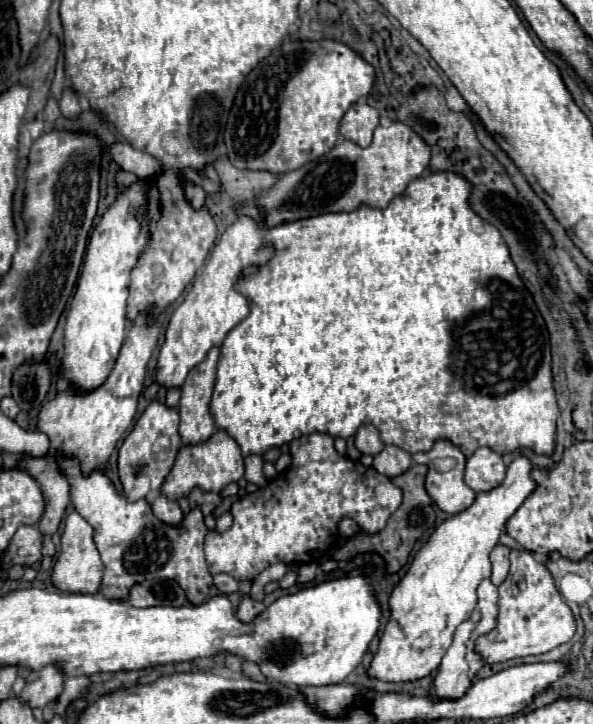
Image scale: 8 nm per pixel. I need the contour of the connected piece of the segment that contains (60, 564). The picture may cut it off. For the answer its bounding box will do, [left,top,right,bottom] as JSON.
[53,511,103,593]

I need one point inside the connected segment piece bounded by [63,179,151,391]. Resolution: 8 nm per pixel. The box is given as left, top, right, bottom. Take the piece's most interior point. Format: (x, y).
(95, 330)

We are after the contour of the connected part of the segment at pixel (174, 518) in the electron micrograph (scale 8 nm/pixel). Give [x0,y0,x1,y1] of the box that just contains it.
[151,495,183,525]

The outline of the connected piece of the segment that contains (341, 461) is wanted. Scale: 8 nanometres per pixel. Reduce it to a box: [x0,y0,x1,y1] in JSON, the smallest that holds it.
[205,433,401,579]

